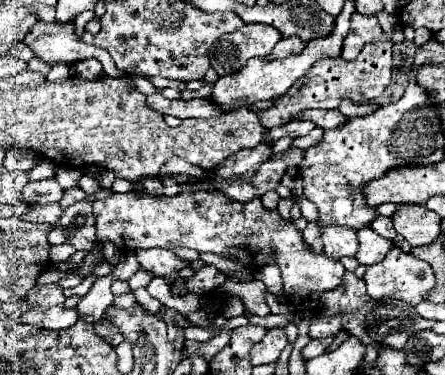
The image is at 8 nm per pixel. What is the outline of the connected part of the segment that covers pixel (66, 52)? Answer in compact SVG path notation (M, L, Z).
M37 22L29 30L29 34L25 36L23 42L35 52L35 56L39 60L43 60L49 66L73 64L77 60L97 58L103 64L107 76L125 76L123 72L119 72L119 68L115 68L115 62L111 60L109 52L77 40L73 22L69 22L69 24Z

